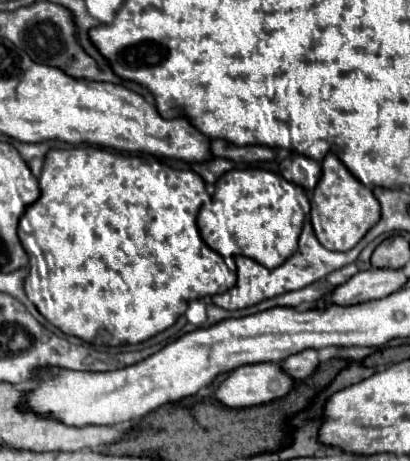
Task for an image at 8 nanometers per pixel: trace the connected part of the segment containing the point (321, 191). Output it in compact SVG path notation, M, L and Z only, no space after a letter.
M327 154L321 162L321 168L323 176L310 198L314 233L327 250L351 250L379 222L379 202L373 196L371 188L363 186L335 154Z

